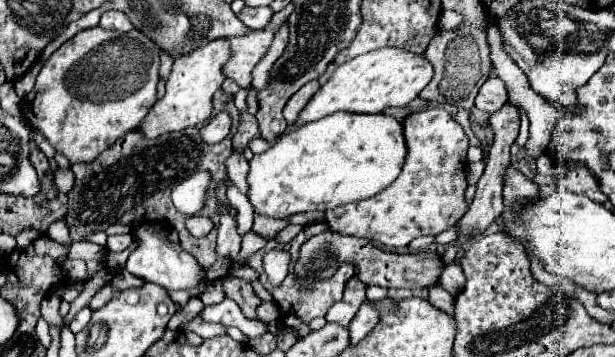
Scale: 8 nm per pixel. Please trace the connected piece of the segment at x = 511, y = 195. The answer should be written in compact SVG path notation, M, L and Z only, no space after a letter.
M508 166L504 174L504 204L514 204L518 198L538 198L538 186L522 172Z

